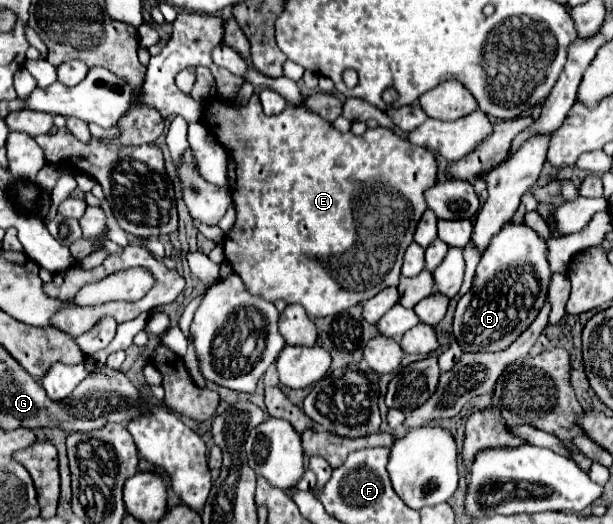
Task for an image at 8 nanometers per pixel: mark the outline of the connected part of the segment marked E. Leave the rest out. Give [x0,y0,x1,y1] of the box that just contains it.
[204,96,438,320]

